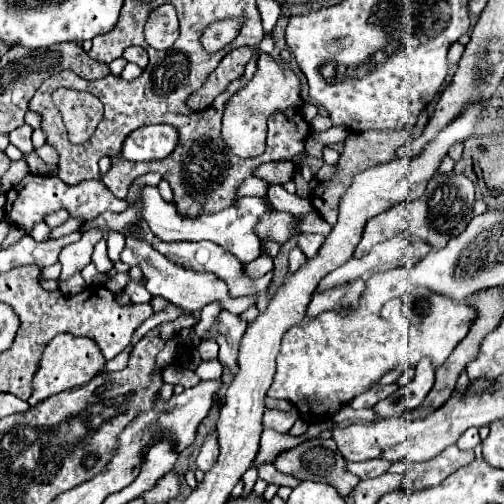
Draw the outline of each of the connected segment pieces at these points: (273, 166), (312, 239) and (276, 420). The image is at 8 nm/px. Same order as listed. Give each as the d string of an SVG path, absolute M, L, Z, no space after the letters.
M289 161L270 162L259 166L253 176L269 184L282 185L291 179L294 169L294 164Z
M301 234L297 246L307 258L313 258L317 254L317 248L321 248L321 242L323 242L323 236L319 234Z
M293 408L291 412L279 412L279 410L265 410L263 412L263 418L261 418L261 424L263 428L271 428L275 432L287 432L293 422L297 420L297 410Z

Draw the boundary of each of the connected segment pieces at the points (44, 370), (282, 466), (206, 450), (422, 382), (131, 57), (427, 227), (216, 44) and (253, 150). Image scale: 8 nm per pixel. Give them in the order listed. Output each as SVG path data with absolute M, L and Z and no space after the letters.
M57 334L43 352L39 370L33 378L33 394L29 398L29 404L35 406L49 396L55 396L63 390L69 390L69 388L89 382L103 368L103 364L105 364L105 358L103 358L99 346L95 344L95 340L79 338L73 334Z
M313 438L313 440L307 440L307 442L303 442L301 446L289 450L289 452L279 454L279 456L275 458L273 466L275 466L279 472L283 472L283 474L291 474L291 476L295 476L297 480L327 482L327 484L331 484L333 488L337 488L337 492L345 498L345 496L357 486L359 478L347 472L347 468L345 468L345 458L339 456L335 448L337 448L337 446L333 444L331 438L327 438L327 440Z
M209 432L205 436L205 442L201 446L201 452L197 456L197 466L204 473L208 472L217 458L217 438L215 438L215 432Z
M423 358L423 360L417 364L413 382L409 384L409 396L407 396L405 402L403 402L405 410L415 408L417 404L421 404L423 398L429 394L433 382L435 382L435 368L433 368L433 364L431 364L429 358Z
M129 46L129 48L123 52L123 58L125 58L127 62L133 62L133 64L141 66L141 68L147 66L147 52L145 52L141 46Z
M435 172L421 198L399 202L393 208L389 208L387 212L379 214L367 222L367 226L363 230L363 238L361 238L359 246L355 248L353 256L357 256L357 258L365 256L375 244L395 236L401 230L409 230L413 236L419 236L433 248L441 248L441 246L445 246L445 242L449 242L453 236L457 236L457 232L463 232L465 224L469 224L469 220L473 218L473 200L475 200L475 190L473 190L473 182L467 176L455 174L455 172L449 172L449 174Z
M229 18L229 20L217 20L217 22L209 24L201 34L203 50L213 54L213 52L219 52L221 48L225 48L227 44L231 44L239 36L243 22L245 22L243 18Z
M261 54L259 58L261 60L257 62L257 72L253 80L229 100L223 116L221 140L225 142L225 152L239 158L253 158L265 152L267 116L291 106L299 108L303 104L299 96L299 78L279 60L273 60L269 54Z

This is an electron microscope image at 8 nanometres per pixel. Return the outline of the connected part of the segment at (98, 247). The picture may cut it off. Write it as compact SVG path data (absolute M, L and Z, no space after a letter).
M105 240L97 242L95 244L95 252L93 252L93 264L101 268L101 272L109 272L113 268L113 262L109 260L107 256L107 246L105 246Z

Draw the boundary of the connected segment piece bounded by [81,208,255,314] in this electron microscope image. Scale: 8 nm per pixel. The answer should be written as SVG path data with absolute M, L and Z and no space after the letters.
M127 208L121 214L103 212L93 222L87 222L81 230L87 230L87 228L121 230L125 234L125 240L127 240L125 242L125 252L121 252L121 262L135 264L135 266L139 266L143 270L143 274L147 278L145 288L151 292L151 296L161 296L169 304L173 304L173 306L177 306L177 308L181 308L185 312L201 312L203 306L207 306L211 302L217 302L217 304L221 304L221 308L225 308L225 310L229 310L233 314L241 314L241 312L245 312L245 308L249 308L251 304L255 304L253 296L249 296L249 298L233 298L229 294L227 284L221 278L217 278L215 274L211 274L211 272L195 272L195 270L189 270L189 268L181 268L181 266L173 264L171 260L165 260L165 256L157 254L151 248L153 234L149 232L149 226L143 220L137 220L137 216L133 216L133 208Z

